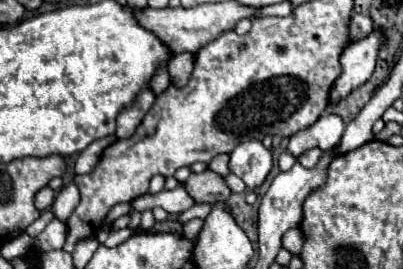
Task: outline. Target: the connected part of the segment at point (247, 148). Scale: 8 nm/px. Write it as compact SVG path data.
M258 139L240 143L230 153L230 171L238 175L248 189L260 187L272 169L272 151Z

